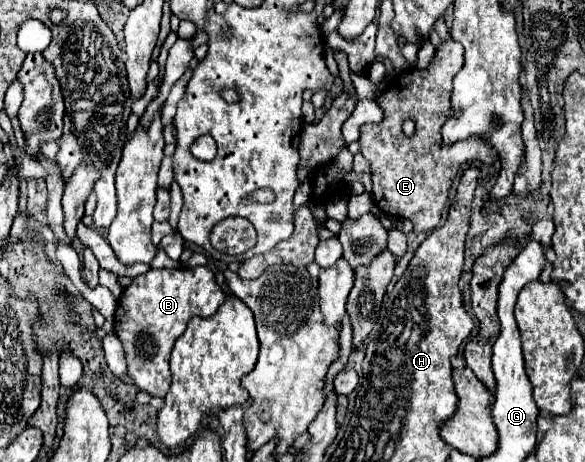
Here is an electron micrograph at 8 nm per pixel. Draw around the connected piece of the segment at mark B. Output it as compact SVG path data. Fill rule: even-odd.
M209 267L149 269L135 277L131 285L125 287L115 311L115 333L123 343L133 383L155 397L165 397L171 387L169 355L175 339L193 317L215 315L225 303L225 297L225 291L217 285Z

